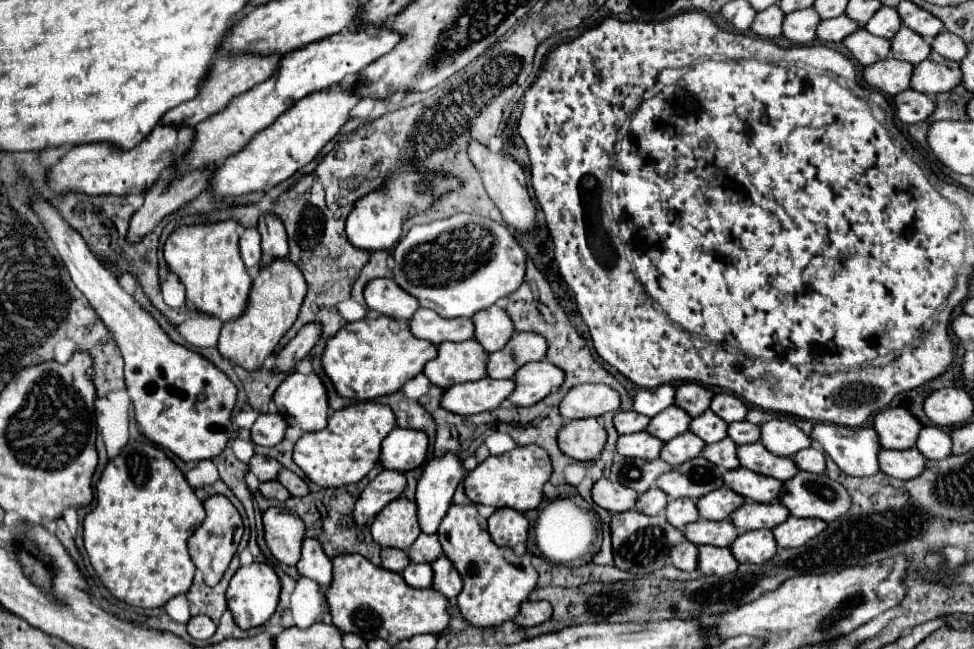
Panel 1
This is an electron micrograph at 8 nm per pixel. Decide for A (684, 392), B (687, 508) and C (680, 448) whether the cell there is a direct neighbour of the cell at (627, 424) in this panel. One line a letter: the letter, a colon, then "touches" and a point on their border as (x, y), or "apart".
A: apart
B: apart
C: apart

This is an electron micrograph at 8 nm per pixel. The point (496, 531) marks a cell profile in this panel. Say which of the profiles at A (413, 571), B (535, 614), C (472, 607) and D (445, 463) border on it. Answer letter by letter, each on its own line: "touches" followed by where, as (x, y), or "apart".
A: apart
B: apart
C: touches (492, 539)
D: apart

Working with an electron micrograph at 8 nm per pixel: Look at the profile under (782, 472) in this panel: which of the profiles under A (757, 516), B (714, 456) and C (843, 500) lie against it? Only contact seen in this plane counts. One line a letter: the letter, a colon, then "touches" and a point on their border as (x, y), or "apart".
A: apart
B: touches (737, 456)
C: touches (793, 476)

